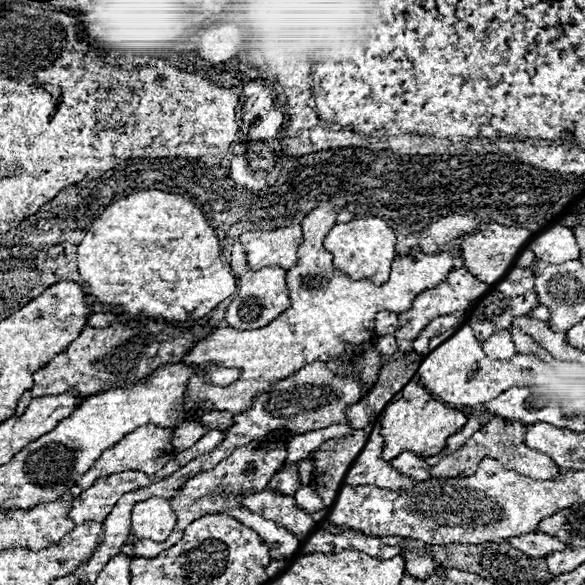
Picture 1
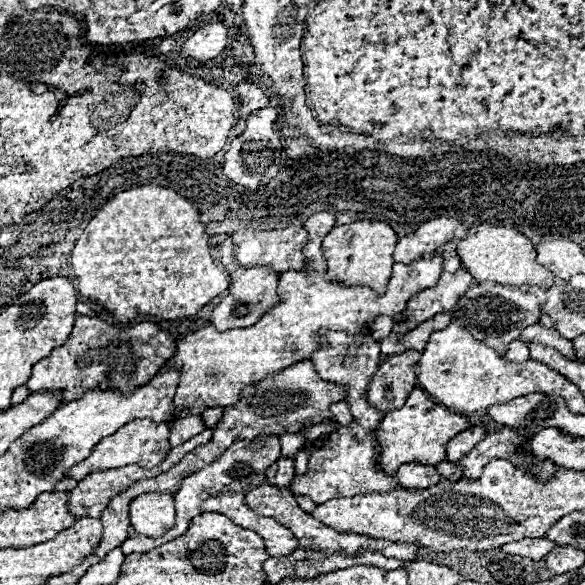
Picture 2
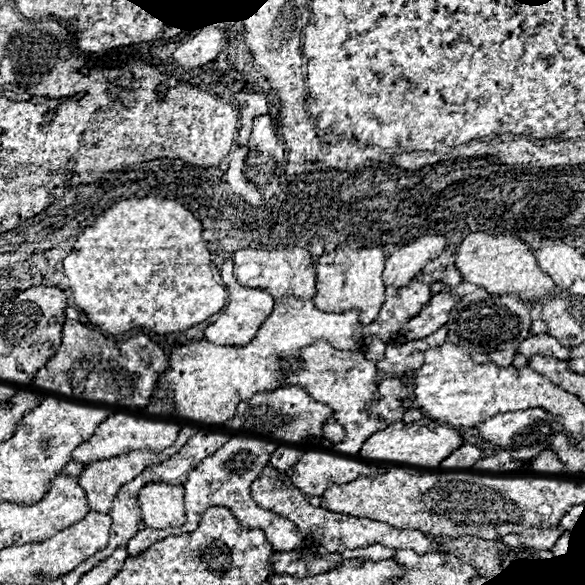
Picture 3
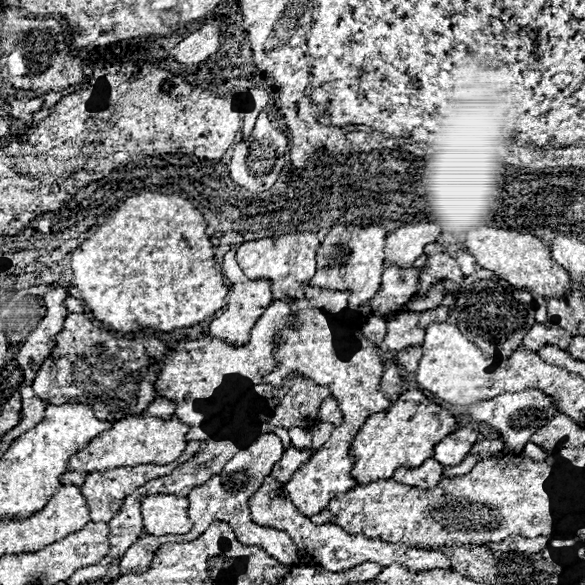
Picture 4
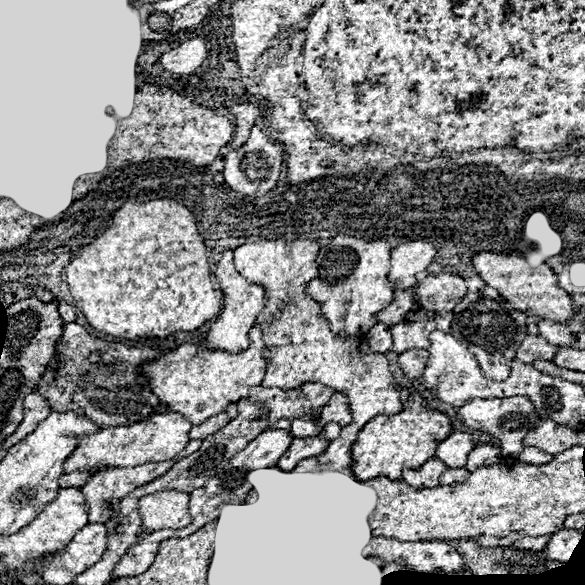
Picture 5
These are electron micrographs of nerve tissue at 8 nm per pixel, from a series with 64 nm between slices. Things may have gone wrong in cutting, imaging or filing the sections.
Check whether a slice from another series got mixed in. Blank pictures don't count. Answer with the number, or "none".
none

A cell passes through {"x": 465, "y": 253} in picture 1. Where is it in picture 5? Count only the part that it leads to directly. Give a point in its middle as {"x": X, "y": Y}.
{"x": 528, "y": 283}

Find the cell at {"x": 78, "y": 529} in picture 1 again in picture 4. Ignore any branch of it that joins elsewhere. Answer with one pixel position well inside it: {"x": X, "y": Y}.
{"x": 33, "y": 570}

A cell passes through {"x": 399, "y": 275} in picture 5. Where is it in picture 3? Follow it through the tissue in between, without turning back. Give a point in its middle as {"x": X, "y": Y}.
{"x": 401, "y": 268}

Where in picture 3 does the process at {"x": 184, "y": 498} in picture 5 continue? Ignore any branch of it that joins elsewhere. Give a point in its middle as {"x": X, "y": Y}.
{"x": 160, "y": 506}

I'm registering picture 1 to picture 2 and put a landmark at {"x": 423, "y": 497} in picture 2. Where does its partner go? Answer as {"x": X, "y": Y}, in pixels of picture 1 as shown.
{"x": 418, "y": 488}

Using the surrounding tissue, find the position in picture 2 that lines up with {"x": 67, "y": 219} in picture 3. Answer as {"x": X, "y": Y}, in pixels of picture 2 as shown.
{"x": 74, "y": 215}

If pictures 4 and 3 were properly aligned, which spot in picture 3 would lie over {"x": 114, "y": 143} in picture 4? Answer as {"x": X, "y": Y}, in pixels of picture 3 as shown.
{"x": 108, "y": 151}

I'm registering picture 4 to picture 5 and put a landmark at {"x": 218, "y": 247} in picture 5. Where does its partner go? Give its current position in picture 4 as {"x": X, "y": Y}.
{"x": 224, "y": 249}

